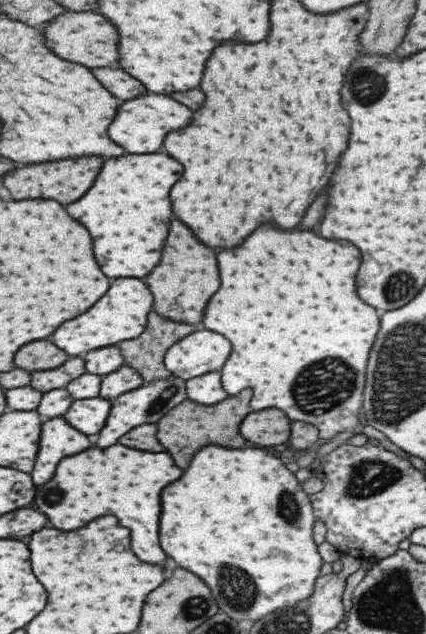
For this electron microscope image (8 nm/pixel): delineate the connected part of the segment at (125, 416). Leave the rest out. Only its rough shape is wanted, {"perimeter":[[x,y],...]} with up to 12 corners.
{"perimeter":[[171,374],[112,400],[98,448],[140,424],[157,424],[187,399]]}

